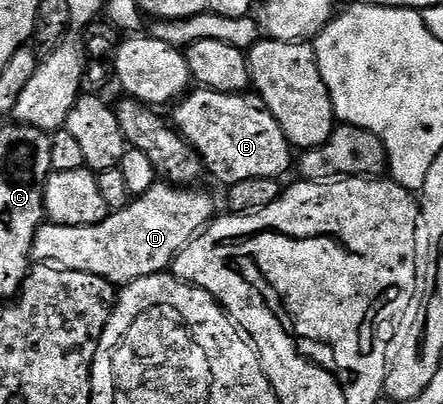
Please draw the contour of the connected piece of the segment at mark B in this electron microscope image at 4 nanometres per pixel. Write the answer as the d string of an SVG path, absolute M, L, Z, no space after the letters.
M198 88L182 96L172 109L174 109L174 116L172 115L174 127L200 154L205 171L209 175L211 172L222 183L222 186L244 182L244 178L278 180L289 168L291 171L292 145L287 140L284 130L280 130L280 122L276 122L276 118L270 113L261 96L236 92L214 92L210 88Z

